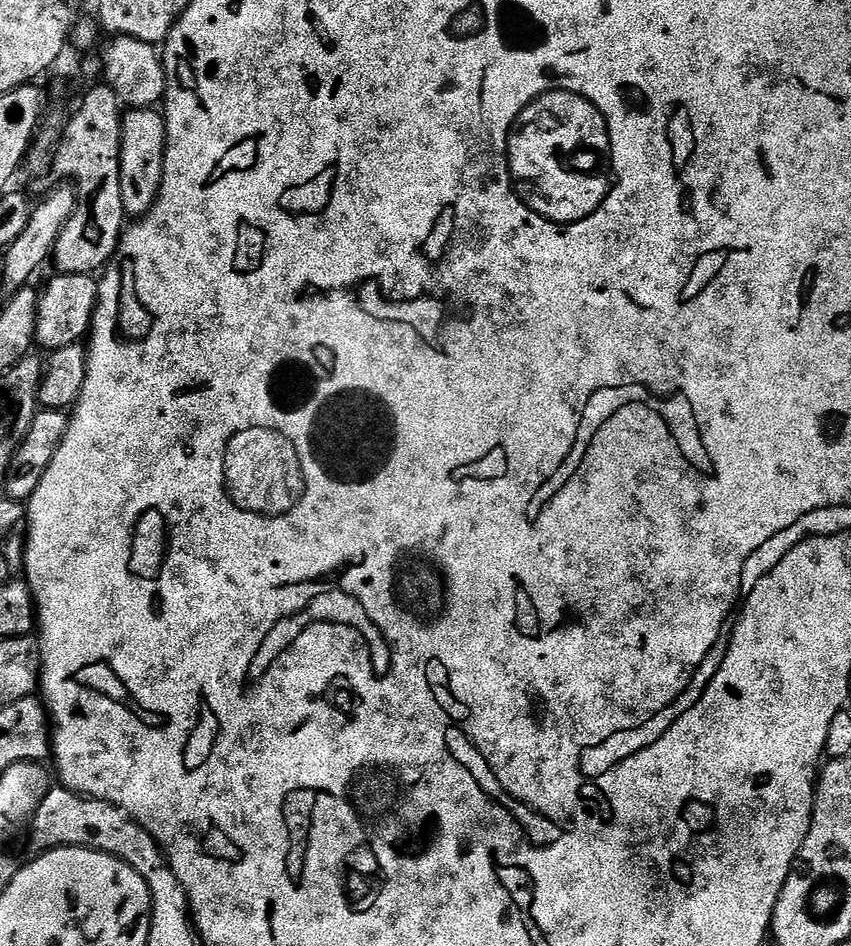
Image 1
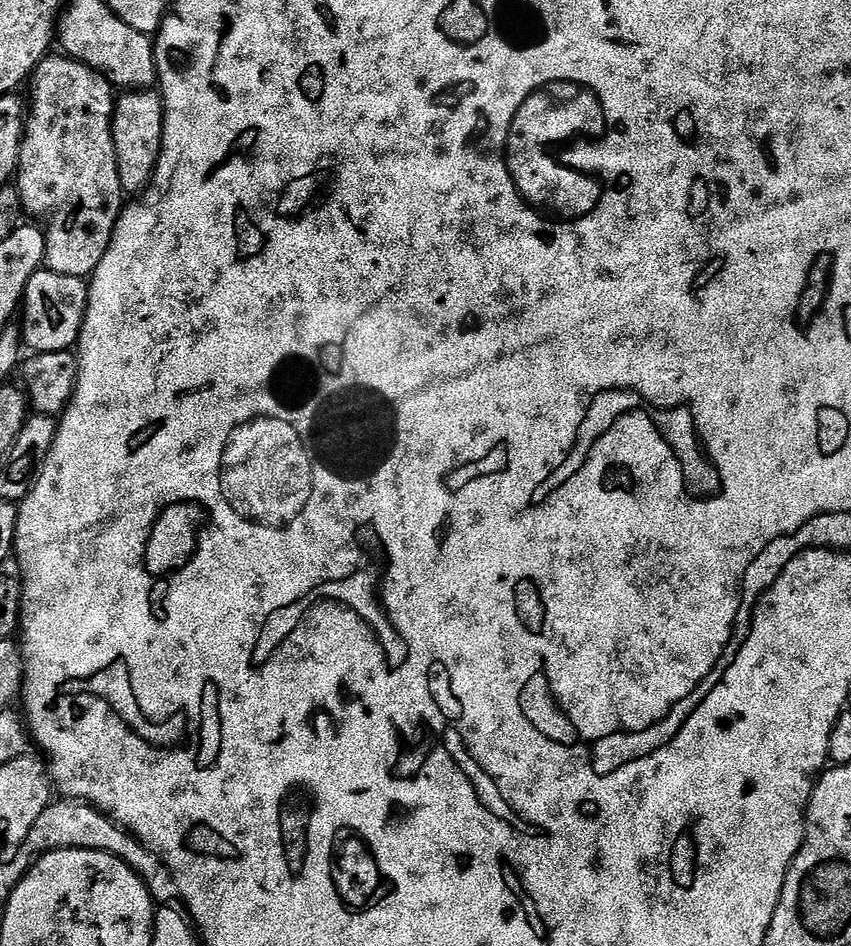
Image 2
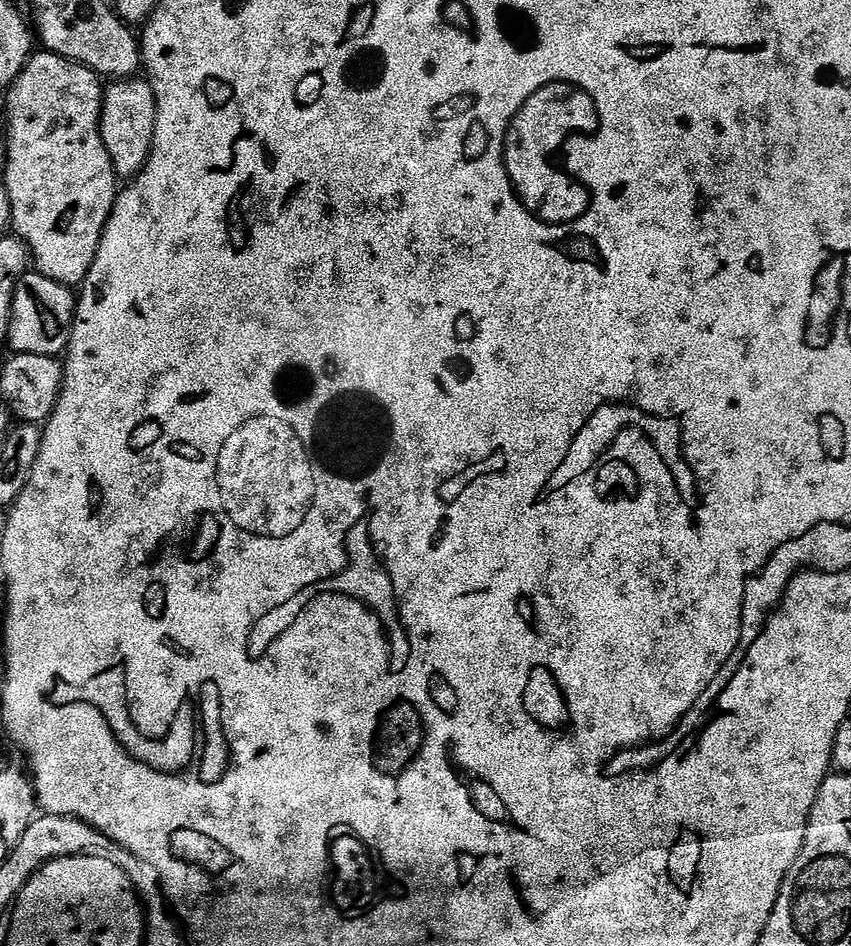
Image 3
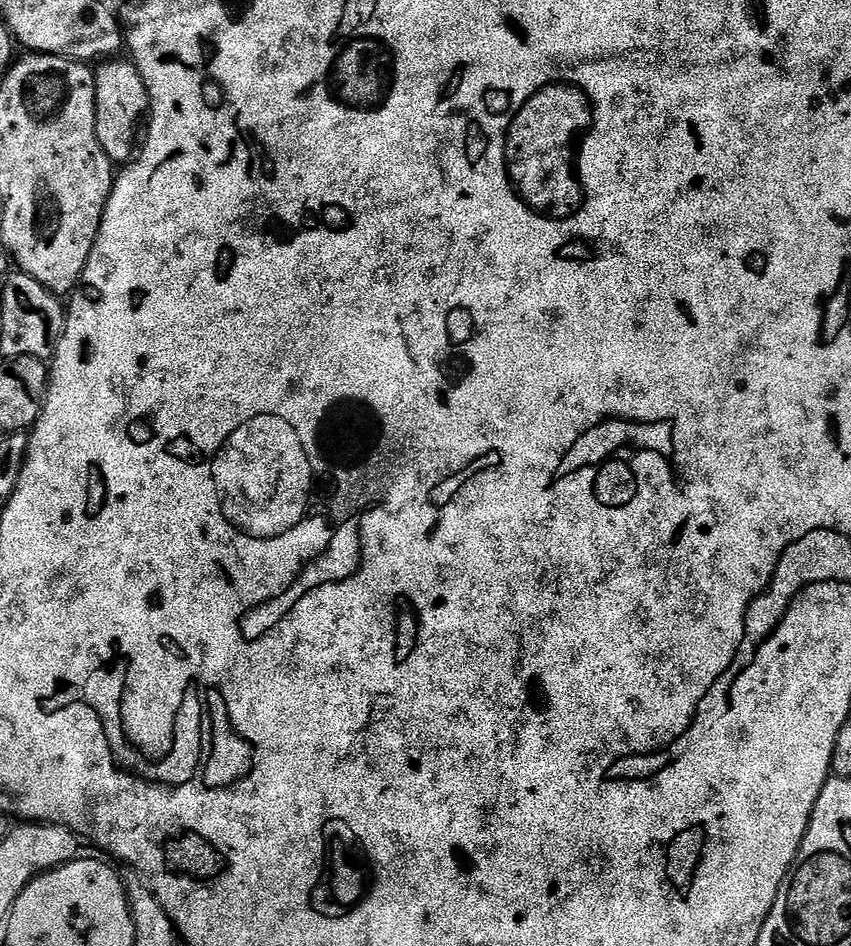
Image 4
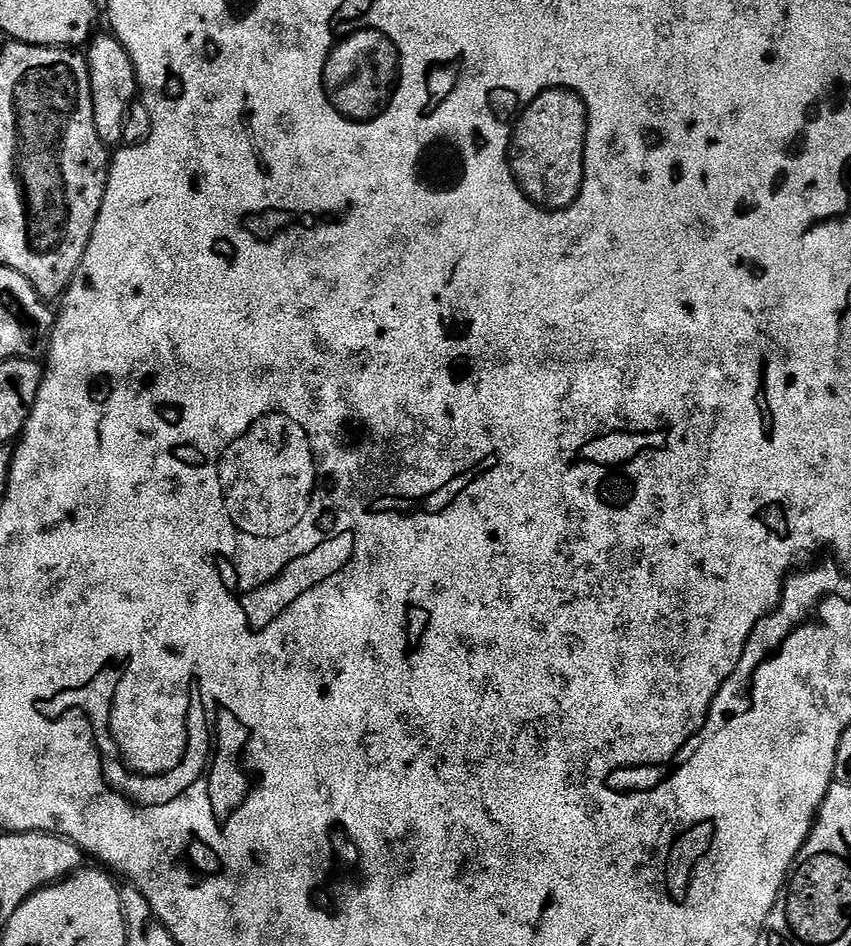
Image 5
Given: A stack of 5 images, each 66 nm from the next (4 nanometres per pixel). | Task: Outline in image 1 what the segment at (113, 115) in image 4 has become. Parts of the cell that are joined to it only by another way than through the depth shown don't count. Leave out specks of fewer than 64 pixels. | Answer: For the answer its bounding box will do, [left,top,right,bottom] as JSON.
[120,108,166,218]

